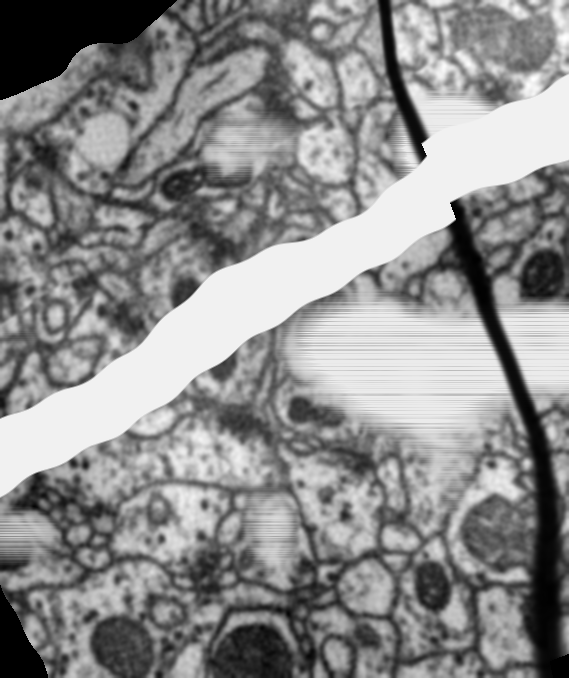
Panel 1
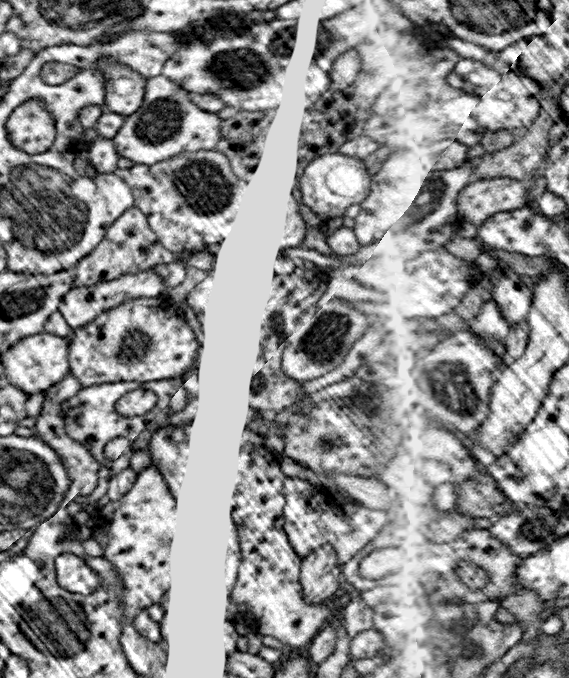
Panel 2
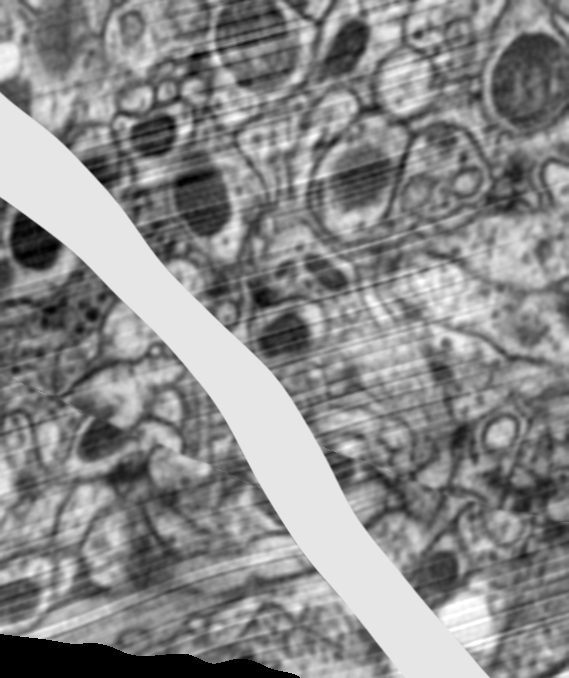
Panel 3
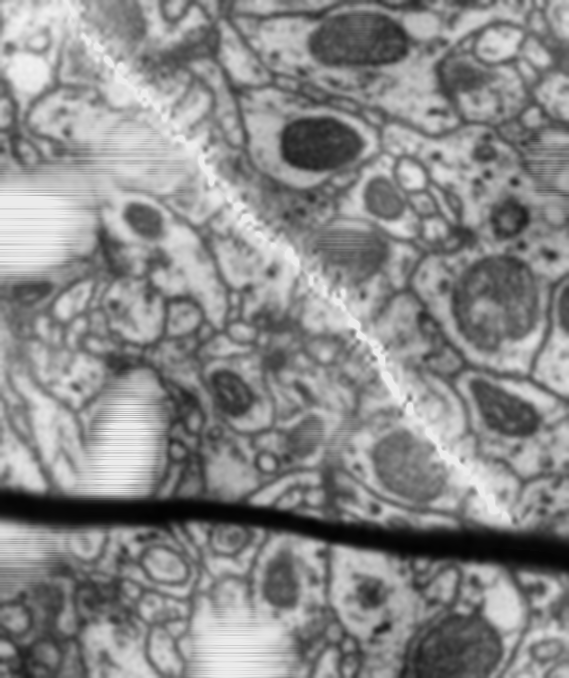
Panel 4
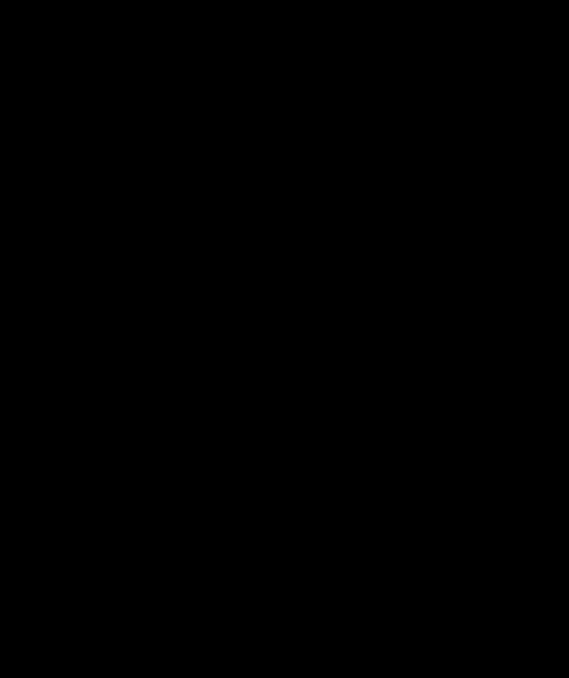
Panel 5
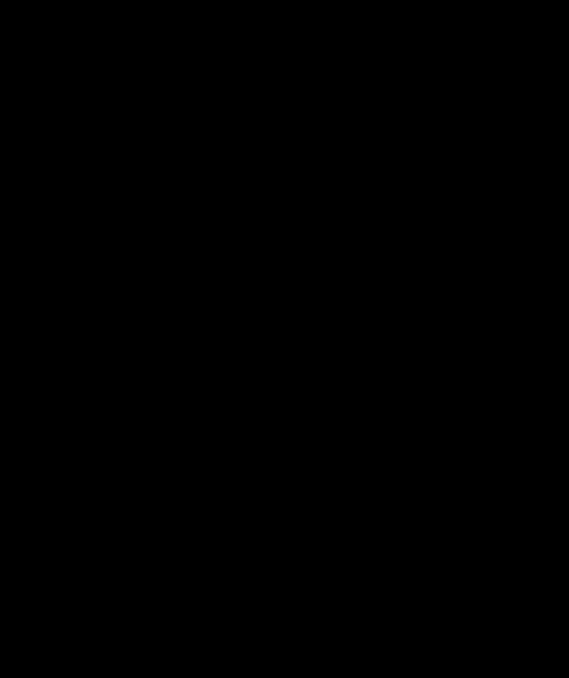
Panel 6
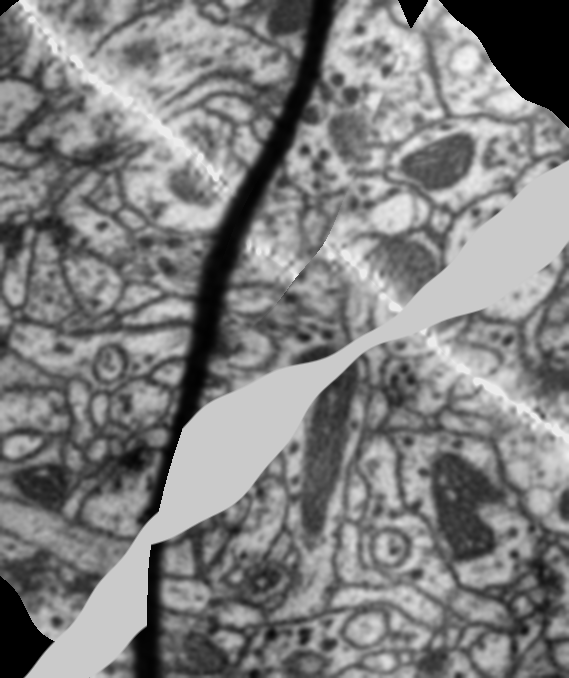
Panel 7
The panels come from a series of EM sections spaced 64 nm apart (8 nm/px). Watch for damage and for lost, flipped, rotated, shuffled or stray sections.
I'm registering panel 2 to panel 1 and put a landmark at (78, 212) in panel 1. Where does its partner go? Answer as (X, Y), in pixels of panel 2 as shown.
(487, 499)

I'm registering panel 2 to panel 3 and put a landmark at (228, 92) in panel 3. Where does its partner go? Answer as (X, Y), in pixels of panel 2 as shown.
(95, 190)

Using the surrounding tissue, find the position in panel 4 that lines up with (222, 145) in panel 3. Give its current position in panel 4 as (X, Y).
(389, 276)

